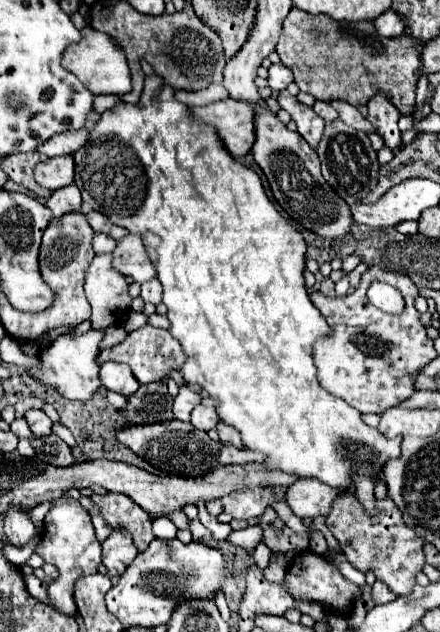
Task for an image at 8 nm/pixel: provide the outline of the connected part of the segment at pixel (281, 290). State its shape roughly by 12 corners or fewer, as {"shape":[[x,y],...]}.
{"shape":[[142,62],[74,154],[266,468],[398,458],[326,392],[302,234]]}

